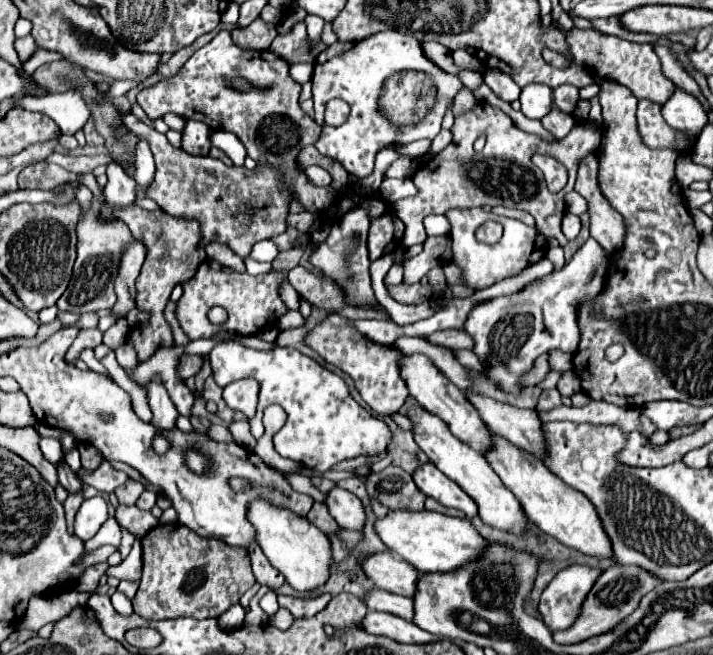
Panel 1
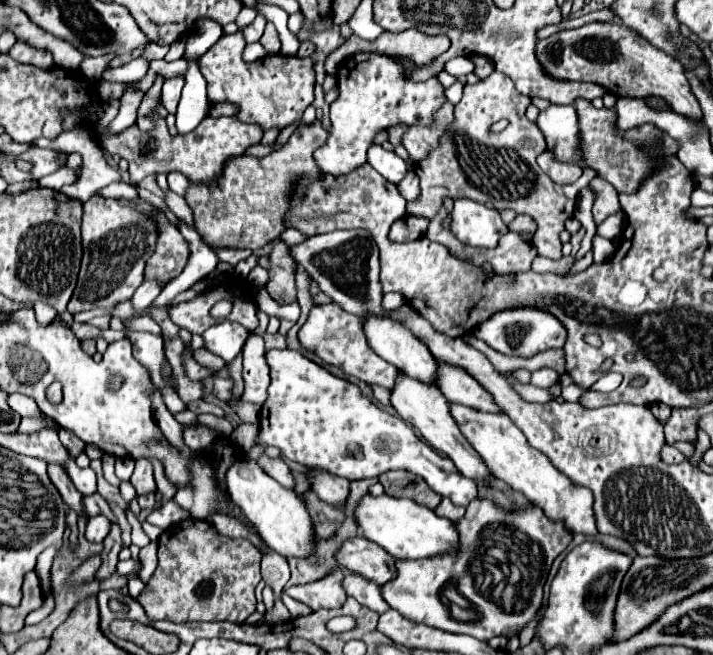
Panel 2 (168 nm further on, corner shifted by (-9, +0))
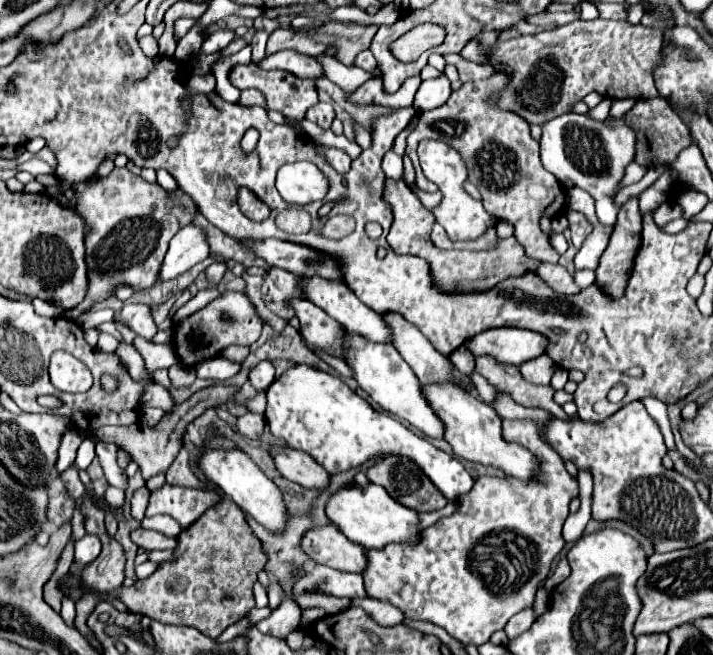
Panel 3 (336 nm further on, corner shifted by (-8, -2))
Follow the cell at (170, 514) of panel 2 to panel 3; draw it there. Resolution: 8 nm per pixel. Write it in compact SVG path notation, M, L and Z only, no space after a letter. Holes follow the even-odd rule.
M165 483L159 491L151 493L147 517L153 515L171 515L181 527L187 527L189 523L197 521L201 513L209 509L209 505L215 505L219 497L215 493L203 493L201 489L185 489L185 487L173 487Z

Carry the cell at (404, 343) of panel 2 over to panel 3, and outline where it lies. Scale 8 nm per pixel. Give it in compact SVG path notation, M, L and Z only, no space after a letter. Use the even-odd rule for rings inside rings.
M313 277L313 279L301 279L303 285L303 293L307 299L311 299L317 307L325 309L325 313L329 317L333 317L335 321L339 321L349 333L357 333L363 339L371 341L371 343L391 343L391 329L385 323L383 315L369 309L365 303L361 303L357 299L357 295L345 285L345 283L337 283L337 281L327 281L321 277Z

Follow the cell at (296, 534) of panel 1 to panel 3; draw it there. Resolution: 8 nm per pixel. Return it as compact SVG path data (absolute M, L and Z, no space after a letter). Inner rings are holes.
M203 451L199 455L199 465L203 473L219 485L219 489L231 497L243 513L249 513L257 523L261 523L269 533L281 535L287 527L289 511L283 499L281 489L251 461L251 457L243 451Z

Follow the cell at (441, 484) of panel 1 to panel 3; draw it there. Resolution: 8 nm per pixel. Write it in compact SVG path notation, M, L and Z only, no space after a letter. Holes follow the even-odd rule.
M289 367L281 377L275 379L273 385L269 385L266 400L265 421L271 429L271 435L283 441L289 449L309 453L331 475L357 469L365 461L379 461L379 457L399 455L409 457L449 501L469 493L475 483L455 457L433 447L423 437L417 437L401 421L375 411L339 377L315 367Z

